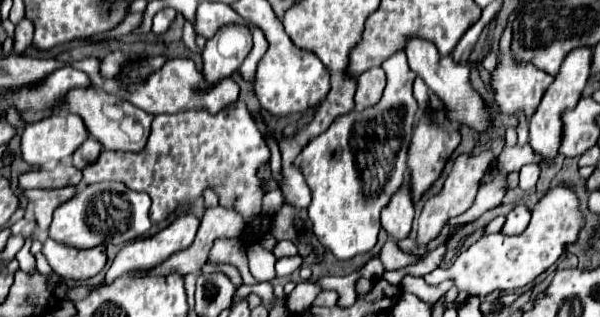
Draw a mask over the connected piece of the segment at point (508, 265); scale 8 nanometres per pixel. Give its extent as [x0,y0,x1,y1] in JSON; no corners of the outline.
[423,185,584,297]

